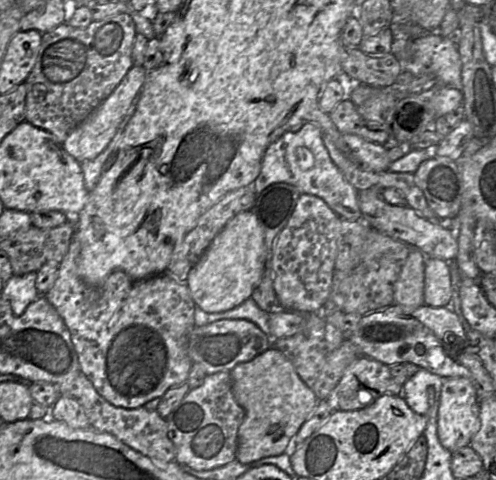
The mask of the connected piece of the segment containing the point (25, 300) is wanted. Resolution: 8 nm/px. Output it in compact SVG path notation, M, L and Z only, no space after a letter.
M37 272L12 275L5 282L1 294L9 301L13 314L20 316L39 293L35 286Z

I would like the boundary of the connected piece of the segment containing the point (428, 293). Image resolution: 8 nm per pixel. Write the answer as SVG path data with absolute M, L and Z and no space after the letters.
M426 257L424 271L424 305L445 307L451 300L452 287L448 261Z

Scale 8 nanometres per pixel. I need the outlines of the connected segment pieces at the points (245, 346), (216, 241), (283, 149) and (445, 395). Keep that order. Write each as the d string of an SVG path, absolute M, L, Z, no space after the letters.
M225 319L194 326L188 339L188 352L192 362L199 364L206 374L230 372L237 364L251 361L270 347L272 338L254 323L244 319Z
M244 211L231 218L214 237L185 281L196 306L207 313L233 309L247 300L265 268L265 241L256 215Z
M312 122L304 123L295 132L286 132L266 149L261 170L252 183L256 195L275 183L295 186L302 194L311 194L323 199L340 218L361 221L358 204L358 190L351 185L334 164L324 144L320 127Z
M468 378L443 380L437 411L437 436L451 453L469 445L478 431L479 400L475 386Z

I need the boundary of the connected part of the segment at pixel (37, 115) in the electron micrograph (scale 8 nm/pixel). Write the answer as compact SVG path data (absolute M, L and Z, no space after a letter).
M127 12L92 21L85 28L61 23L42 34L35 65L26 79L25 121L51 133L61 144L91 112L118 86L133 66L132 49L136 36L135 23Z

